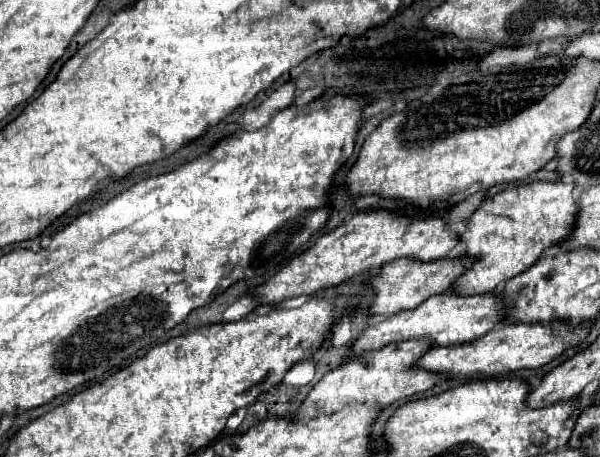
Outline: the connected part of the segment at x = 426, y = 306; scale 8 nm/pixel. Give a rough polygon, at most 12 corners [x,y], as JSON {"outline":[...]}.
{"outline":[[436,294],[370,324],[352,356],[428,338],[472,342],[500,324],[494,296]]}

